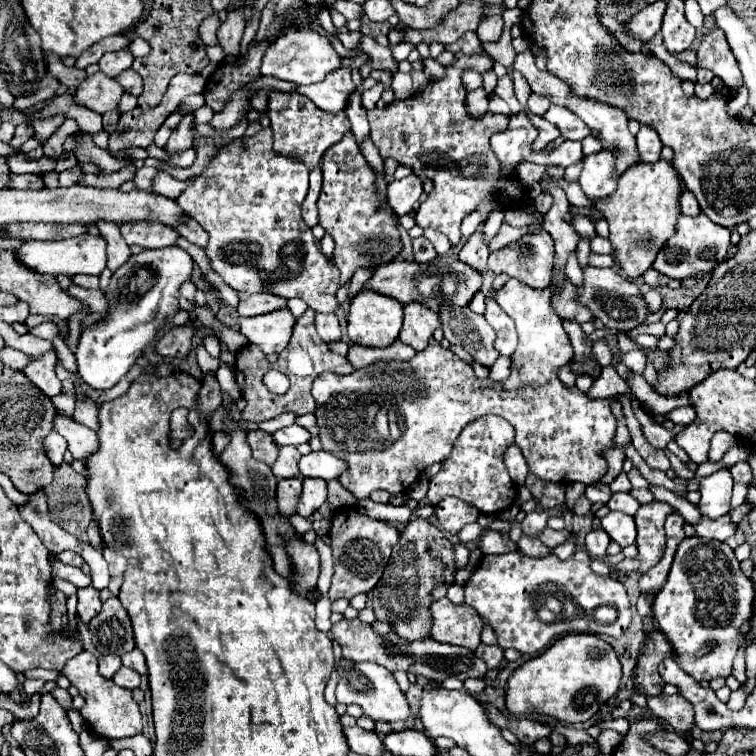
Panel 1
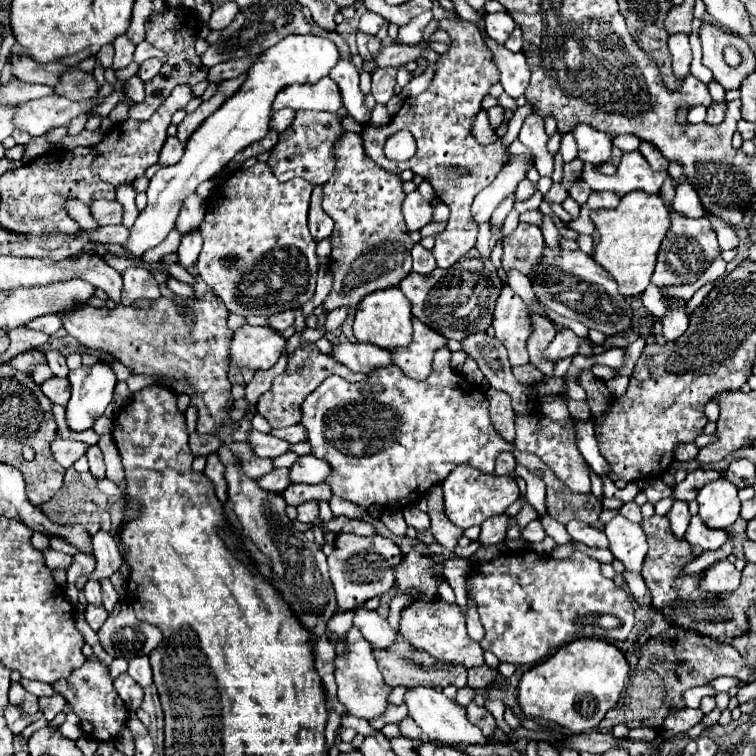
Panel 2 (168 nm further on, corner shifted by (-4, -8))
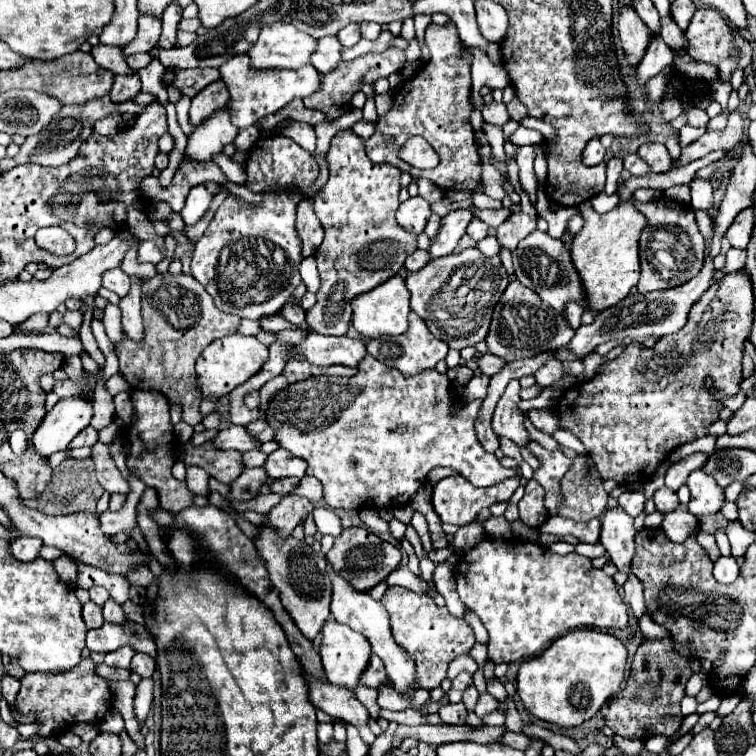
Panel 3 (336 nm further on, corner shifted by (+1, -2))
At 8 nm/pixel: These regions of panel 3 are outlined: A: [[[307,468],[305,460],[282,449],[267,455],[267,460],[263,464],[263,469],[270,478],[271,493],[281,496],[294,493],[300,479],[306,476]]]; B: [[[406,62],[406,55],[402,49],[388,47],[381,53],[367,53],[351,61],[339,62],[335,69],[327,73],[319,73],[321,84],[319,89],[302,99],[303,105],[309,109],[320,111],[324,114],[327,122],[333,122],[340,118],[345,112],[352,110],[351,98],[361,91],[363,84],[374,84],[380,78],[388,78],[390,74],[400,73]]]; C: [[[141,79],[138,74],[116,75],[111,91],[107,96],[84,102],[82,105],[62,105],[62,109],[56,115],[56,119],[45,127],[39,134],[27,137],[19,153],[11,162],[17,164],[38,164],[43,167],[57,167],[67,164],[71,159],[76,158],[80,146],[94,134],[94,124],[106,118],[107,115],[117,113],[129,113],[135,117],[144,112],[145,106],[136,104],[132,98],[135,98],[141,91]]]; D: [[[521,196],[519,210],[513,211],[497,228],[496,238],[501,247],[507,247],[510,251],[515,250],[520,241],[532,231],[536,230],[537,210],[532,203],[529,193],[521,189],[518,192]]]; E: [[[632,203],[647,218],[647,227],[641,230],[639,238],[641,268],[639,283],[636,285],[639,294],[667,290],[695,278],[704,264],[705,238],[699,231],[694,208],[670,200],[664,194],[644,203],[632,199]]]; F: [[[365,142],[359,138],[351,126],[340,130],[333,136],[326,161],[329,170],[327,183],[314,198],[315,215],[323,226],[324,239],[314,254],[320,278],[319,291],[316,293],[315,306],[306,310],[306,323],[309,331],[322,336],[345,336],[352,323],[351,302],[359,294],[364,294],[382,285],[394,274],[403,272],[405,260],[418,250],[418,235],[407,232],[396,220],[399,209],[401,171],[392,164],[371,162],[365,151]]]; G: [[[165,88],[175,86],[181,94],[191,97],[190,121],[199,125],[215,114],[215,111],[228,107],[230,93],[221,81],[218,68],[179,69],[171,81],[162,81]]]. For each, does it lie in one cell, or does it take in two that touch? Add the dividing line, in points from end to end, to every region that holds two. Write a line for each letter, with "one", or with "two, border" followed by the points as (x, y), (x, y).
A: two, border (299, 479), (288, 476), (270, 481)
B: one
C: two, border (108, 94), (108, 97), (114, 102), (131, 100)
D: one
E: one
F: one
G: two, border (220, 79), (212, 81), (191, 97)

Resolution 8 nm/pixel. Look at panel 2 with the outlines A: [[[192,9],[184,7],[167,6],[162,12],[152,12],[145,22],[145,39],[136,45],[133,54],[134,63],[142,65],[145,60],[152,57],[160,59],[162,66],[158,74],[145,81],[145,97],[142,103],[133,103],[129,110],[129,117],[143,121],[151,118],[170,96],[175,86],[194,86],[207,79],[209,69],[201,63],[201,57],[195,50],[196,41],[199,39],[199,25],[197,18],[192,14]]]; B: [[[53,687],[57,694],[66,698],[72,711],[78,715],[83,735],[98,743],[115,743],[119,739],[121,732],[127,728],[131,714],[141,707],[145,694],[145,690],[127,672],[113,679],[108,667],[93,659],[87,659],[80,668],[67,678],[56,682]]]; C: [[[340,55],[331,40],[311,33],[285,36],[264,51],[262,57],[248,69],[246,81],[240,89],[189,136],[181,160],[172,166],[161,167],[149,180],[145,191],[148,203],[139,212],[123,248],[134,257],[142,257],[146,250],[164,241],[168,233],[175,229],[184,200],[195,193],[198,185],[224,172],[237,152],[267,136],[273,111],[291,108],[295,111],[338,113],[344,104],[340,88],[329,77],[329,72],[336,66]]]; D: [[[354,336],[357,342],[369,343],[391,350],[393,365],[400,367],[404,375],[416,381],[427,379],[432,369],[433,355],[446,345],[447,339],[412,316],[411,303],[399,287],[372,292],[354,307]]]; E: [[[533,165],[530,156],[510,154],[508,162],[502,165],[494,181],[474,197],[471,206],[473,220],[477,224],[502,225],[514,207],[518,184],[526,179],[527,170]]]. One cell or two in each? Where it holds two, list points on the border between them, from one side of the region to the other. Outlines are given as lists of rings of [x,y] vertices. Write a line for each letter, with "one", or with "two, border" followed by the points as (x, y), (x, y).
A: two, border (144, 39), (163, 52), (164, 63)
B: two, border (113, 679), (112, 684), (115, 692), (130, 715)
C: two, border (328, 76), (325, 75), (315, 83), (288, 84), (273, 99), (270, 107), (272, 111)
D: two, border (413, 317), (411, 319), (411, 341), (407, 346), (395, 348), (392, 351)
E: two, border (514, 194), (508, 195), (493, 210), (489, 217), (489, 222)

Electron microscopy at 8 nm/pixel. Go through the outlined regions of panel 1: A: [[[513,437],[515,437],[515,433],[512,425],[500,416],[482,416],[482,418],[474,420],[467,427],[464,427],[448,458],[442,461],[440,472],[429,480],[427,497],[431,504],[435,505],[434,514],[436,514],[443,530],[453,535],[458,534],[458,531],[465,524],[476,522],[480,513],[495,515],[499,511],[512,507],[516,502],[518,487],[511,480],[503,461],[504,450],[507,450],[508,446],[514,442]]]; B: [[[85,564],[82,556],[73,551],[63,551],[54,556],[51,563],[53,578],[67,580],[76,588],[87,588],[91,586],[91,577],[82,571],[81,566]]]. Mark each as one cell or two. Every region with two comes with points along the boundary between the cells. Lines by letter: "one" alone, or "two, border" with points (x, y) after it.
A: two, border (435, 505), (443, 497), (454, 496), (470, 504), (479, 513)
B: two, border (54, 558), (66, 564), (80, 567)

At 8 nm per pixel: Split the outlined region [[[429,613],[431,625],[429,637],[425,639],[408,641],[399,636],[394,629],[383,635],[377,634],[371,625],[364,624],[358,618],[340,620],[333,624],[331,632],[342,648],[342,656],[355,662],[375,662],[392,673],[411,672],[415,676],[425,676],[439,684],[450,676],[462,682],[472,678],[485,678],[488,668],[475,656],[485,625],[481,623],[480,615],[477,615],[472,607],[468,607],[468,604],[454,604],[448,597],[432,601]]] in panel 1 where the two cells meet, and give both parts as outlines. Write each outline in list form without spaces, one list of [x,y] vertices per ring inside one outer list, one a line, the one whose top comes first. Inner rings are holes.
[[[443,597],[432,601],[429,613],[429,638],[468,648],[468,651],[478,649],[485,623],[481,623],[480,615],[472,607],[468,607],[468,604],[454,604],[448,597]]]
[[[358,618],[340,620],[337,624],[333,624],[331,632],[336,638],[335,641],[342,648],[343,657],[355,662],[375,662],[392,673],[396,671],[411,672],[415,676],[425,676],[440,684],[450,676],[454,676],[462,682],[472,678],[483,679],[488,672],[486,664],[477,659],[475,651],[468,651],[468,648],[436,642],[429,637],[408,641],[399,636],[394,629],[383,635],[377,634],[371,625],[364,624]]]

